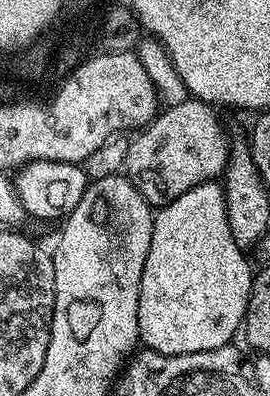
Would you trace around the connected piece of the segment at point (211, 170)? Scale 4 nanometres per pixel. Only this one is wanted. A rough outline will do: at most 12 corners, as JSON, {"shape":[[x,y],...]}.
{"shape":[[204,100],[127,146],[126,179],[155,209],[221,177],[231,141]]}

